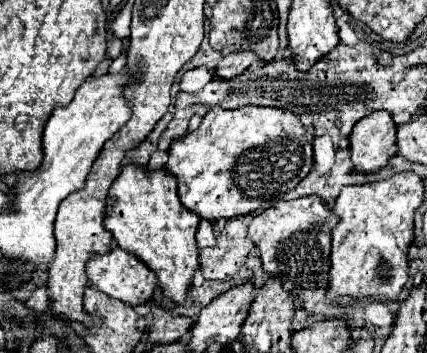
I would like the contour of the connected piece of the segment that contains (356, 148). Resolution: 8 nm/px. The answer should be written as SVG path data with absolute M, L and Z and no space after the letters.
M373 112L353 126L349 150L357 172L371 174L387 166L389 154L395 146L395 130L397 126L389 112Z

